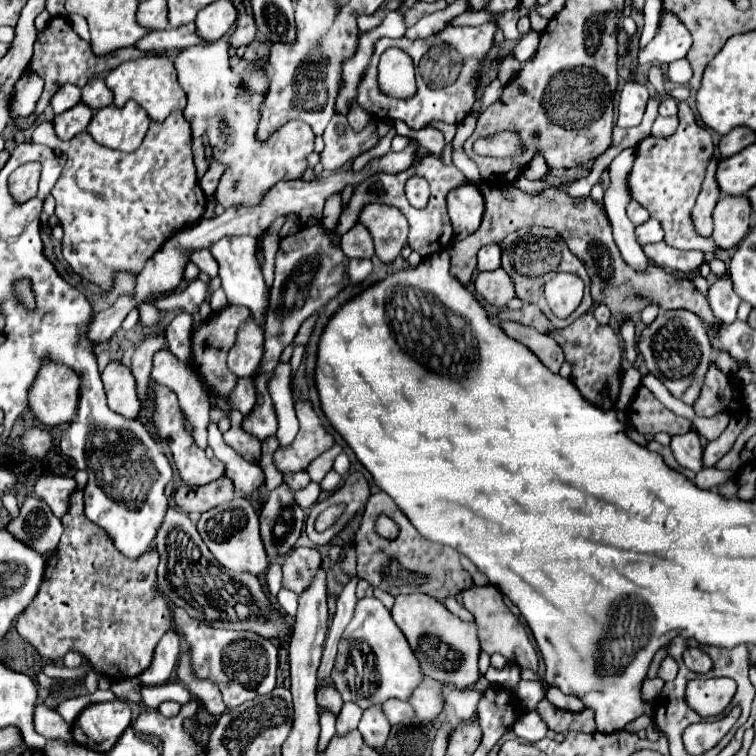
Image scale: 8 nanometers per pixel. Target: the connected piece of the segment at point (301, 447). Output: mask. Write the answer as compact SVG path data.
M295 403L299 433L295 441L287 449L275 451L275 463L281 473L285 471L301 471L315 457L333 447L333 437L323 429L319 417L313 413L311 403Z

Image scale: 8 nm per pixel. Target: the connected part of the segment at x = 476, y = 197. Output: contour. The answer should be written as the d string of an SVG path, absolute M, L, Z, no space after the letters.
M465 185L447 195L447 211L453 223L455 239L465 239L481 225L483 199L477 187Z

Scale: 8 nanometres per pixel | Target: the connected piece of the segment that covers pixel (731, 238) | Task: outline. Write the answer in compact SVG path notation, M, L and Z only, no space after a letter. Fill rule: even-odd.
M723 195L713 211L713 239L727 249L749 233L751 203L745 195Z

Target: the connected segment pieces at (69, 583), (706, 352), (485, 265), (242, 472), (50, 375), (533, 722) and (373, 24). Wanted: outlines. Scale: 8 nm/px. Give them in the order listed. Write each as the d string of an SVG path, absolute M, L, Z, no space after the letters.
M77 487L69 497L69 509L61 517L65 533L55 555L49 559L43 583L29 607L19 615L19 635L27 639L43 659L63 659L67 651L79 651L89 659L89 665L113 681L121 677L137 677L149 669L153 653L161 637L173 627L173 611L157 587L157 549L149 549L137 559L121 555L113 547L113 539L101 531L83 513L83 489Z
M661 311L657 319L647 325L637 343L639 353L645 359L645 365L651 375L655 375L673 397L691 405L701 395L701 387L705 383L705 371L709 369L713 357L713 345L709 343L707 325L691 311Z
M485 245L485 247L481 247L477 259L479 259L479 265L477 265L479 271L493 271L493 269L501 267L501 247Z
M209 423L209 447L213 449L215 457L225 463L225 475L233 481L235 489L243 495L251 493L251 461L247 463L239 453L235 453L225 441L217 427L217 423Z
M45 361L29 389L29 407L45 427L71 423L77 413L79 387L81 379L71 367Z
M531 711L531 713L525 713L519 717L519 721L513 725L513 733L529 743L535 743L535 741L545 739L547 725L539 719L537 711Z
M380 13L359 16L357 18L358 31L360 33L366 33L375 29L382 23L383 18L384 17Z

